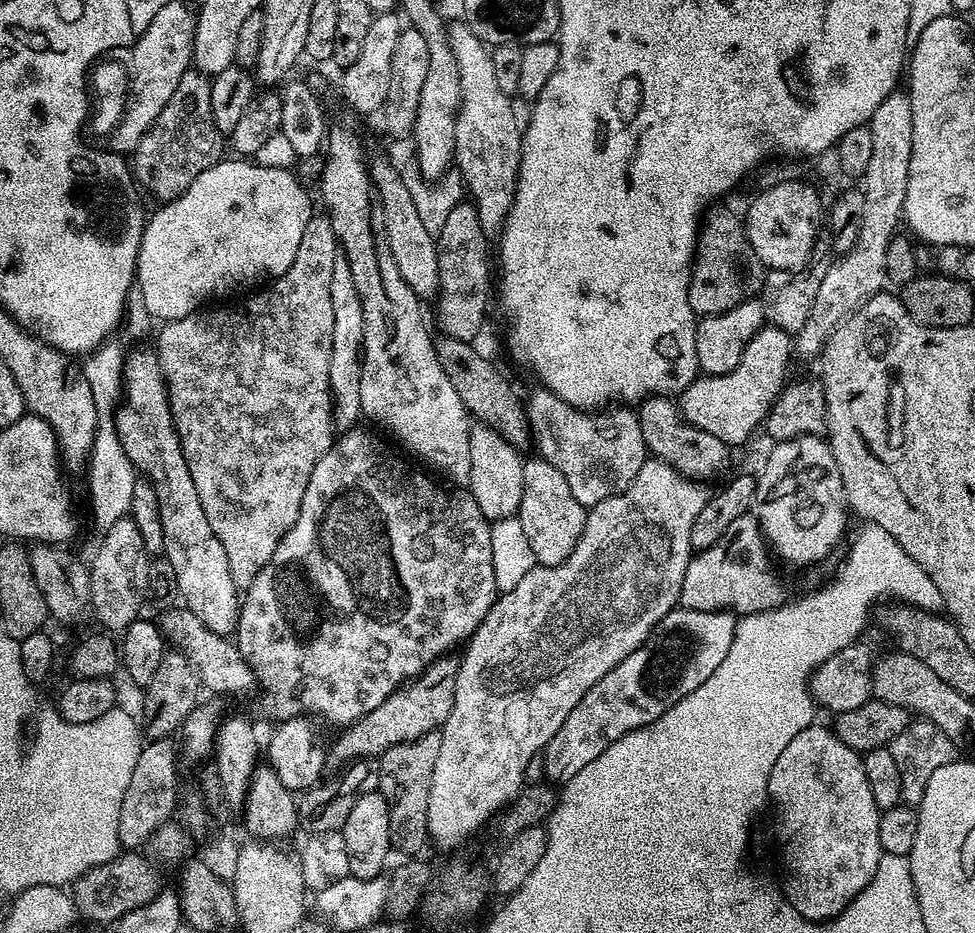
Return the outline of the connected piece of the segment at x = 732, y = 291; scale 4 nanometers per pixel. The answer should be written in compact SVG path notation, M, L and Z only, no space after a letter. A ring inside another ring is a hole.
M720 206L709 207L703 213L692 261L692 277L688 283L688 301L697 317L713 316L722 314L726 310L734 310L734 306L759 297L760 289L764 287L766 265L758 258L758 254L752 249L752 243L748 241L748 229L745 221L741 217L739 220L728 208L716 207Z

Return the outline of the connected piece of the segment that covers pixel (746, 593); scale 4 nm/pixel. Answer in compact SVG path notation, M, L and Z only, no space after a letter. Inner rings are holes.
M752 514L734 518L734 522L730 522L730 530L726 530L714 546L696 552L689 560L682 578L679 607L707 612L731 610L740 616L779 608L785 603L786 596L783 586L772 573L771 563L764 534L760 531L760 521Z

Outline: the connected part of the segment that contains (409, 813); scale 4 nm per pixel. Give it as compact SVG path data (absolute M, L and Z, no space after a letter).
M435 731L430 734L422 734L422 738L418 738L414 742L394 746L378 757L378 791L383 794L388 803L390 842L397 853L401 852L401 857L419 857L424 843L426 845L429 843L430 778L434 774L434 762L438 758L440 747L442 747L442 738L439 731Z

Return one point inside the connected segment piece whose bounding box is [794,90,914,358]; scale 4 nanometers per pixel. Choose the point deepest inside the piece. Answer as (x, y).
(851, 279)

